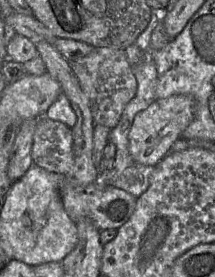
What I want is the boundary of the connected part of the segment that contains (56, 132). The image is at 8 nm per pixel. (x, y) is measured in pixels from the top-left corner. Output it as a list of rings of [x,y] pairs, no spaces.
[[[46,115],[38,117],[31,156],[33,165],[69,176],[74,166],[72,129]]]

